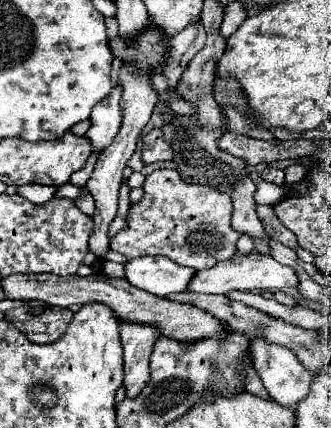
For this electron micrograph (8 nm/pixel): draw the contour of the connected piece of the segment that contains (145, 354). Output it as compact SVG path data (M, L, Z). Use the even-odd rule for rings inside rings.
M120 321L120 331L122 331L122 345L124 345L126 395L136 397L150 379L148 361L154 343L160 337L160 331L154 325L144 325L134 321Z

